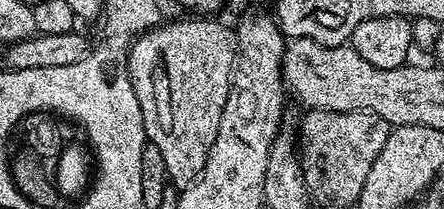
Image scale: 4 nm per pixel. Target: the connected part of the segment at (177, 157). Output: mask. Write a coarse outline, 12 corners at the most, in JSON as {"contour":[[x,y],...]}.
{"contour":[[163,22],[128,78],[175,189],[198,181],[228,102],[238,37]]}

